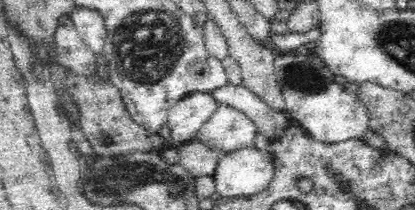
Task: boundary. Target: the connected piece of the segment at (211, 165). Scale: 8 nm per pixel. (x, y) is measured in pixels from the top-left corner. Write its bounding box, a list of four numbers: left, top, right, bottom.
[176,140,222,176]

